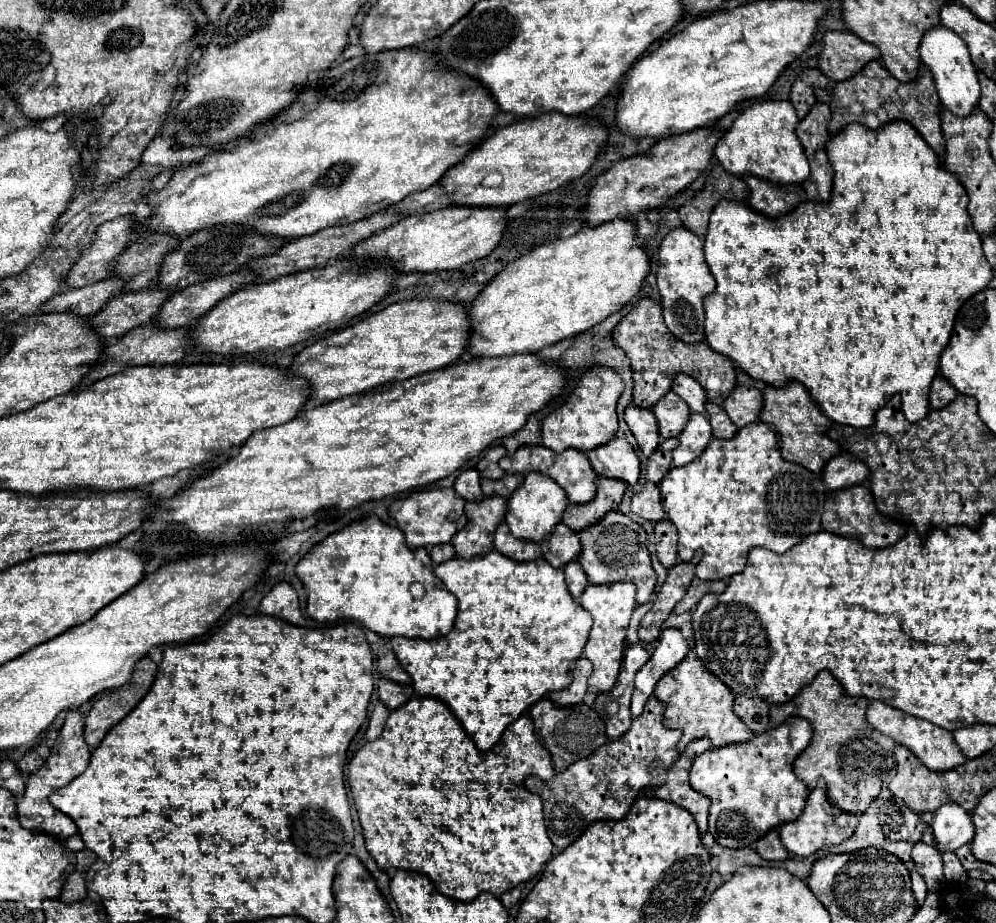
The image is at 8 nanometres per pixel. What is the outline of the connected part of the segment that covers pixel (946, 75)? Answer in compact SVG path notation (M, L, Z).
M934 26L932 30L926 30L922 34L920 58L932 72L932 78L934 78L940 102L948 110L954 110L954 114L966 116L978 104L980 86L978 86L976 68L974 68L974 64L970 60L968 48L962 42L962 38L958 38L958 34L954 34L954 30L948 30L946 26Z

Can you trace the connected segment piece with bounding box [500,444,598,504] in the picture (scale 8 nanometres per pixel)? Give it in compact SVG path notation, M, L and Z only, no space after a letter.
M542 444L522 446L522 448L516 450L516 454L514 454L512 458L510 458L510 456L504 456L504 458L500 460L500 468L502 468L504 472L520 472L520 474L532 472L532 470L542 472L542 474L554 478L554 480L562 486L562 490L568 494L568 500L574 502L574 504L588 502L588 500L594 496L594 490L596 490L594 482L596 482L596 478L598 478L598 476L594 474L594 470L592 470L590 462L588 462L586 452L568 448L566 452L558 454L558 452L554 452L554 450L550 450L550 448L542 446Z

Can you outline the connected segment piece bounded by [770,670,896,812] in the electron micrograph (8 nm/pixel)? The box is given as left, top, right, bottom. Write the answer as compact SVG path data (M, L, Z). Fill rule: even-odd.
M826 670L818 672L818 676L806 684L792 700L788 700L786 704L776 704L770 708L770 726L774 728L776 724L780 724L782 720L788 718L788 714L800 714L802 718L808 718L808 722L812 722L814 726L814 736L810 746L796 758L794 762L794 774L804 780L808 784L808 788L816 786L816 780L822 776L826 780L826 794L830 798L830 802L834 806L840 806L840 810L846 812L864 812L868 808L868 804L880 794L882 788L882 774L894 768L894 746L896 742L884 734L880 734L878 730L874 730L868 722L866 722L866 708L868 708L868 700L864 696L848 696L842 688L840 682L836 682Z

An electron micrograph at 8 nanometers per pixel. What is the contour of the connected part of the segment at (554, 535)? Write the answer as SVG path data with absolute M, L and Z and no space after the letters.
M558 524L554 526L554 530L550 532L550 540L542 540L540 542L542 554L544 558L554 566L554 568L562 568L566 562L576 560L580 554L580 540L578 534L572 532L566 524Z

